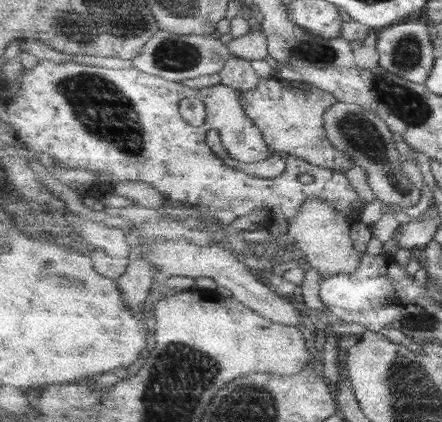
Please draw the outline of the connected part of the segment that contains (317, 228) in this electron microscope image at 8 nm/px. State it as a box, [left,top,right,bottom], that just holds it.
[288,197,363,278]

